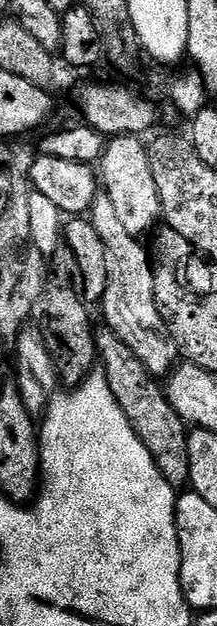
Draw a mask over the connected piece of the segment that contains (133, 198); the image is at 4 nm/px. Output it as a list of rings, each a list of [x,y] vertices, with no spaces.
[[[134,134],[115,135],[100,156],[98,178],[103,191],[110,196],[110,204],[114,204],[126,232],[144,236],[147,230],[157,229],[156,221],[161,221],[164,209],[158,196],[158,184],[154,184],[154,172],[150,172],[150,156],[143,137]]]

